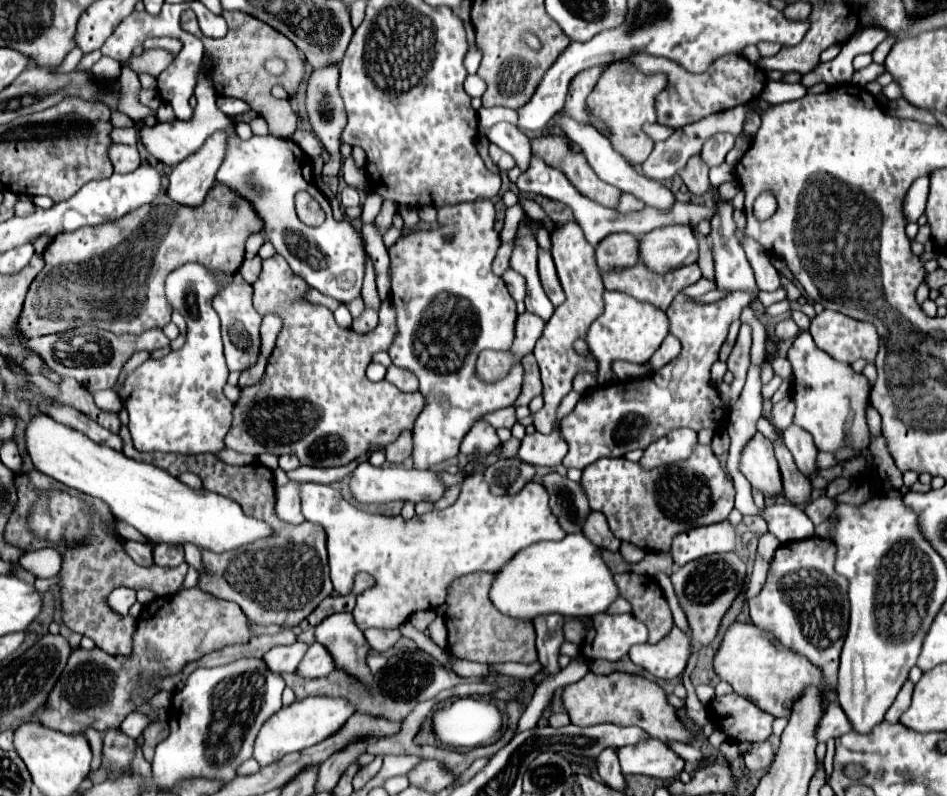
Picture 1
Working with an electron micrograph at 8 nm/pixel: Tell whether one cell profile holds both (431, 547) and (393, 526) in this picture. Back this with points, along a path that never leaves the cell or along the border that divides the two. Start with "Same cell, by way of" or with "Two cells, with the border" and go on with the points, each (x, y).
Same cell, by way of (412, 540)

